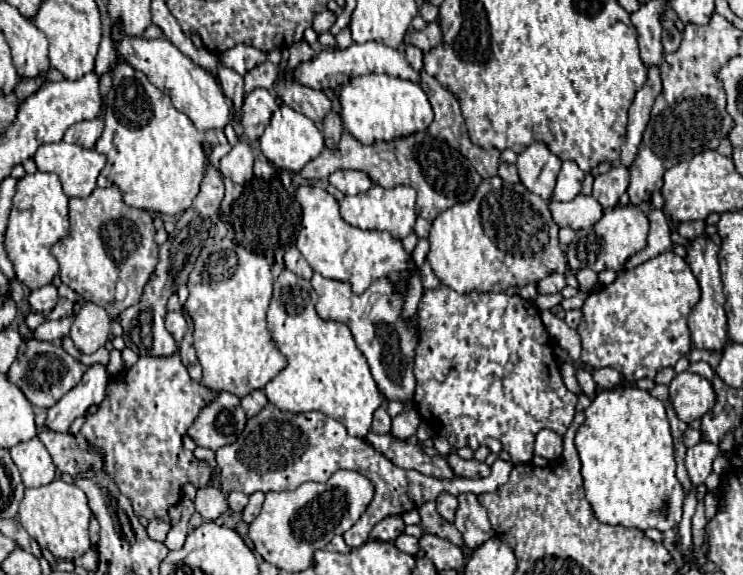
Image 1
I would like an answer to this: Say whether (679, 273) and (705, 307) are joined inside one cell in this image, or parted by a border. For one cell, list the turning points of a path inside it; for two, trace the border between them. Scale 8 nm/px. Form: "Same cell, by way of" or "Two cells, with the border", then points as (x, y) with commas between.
Two cells, with the border (686, 259), (694, 276), (698, 279), (701, 290), (700, 300), (693, 305), (692, 311), (688, 316), (688, 328), (690, 329), (693, 349)

